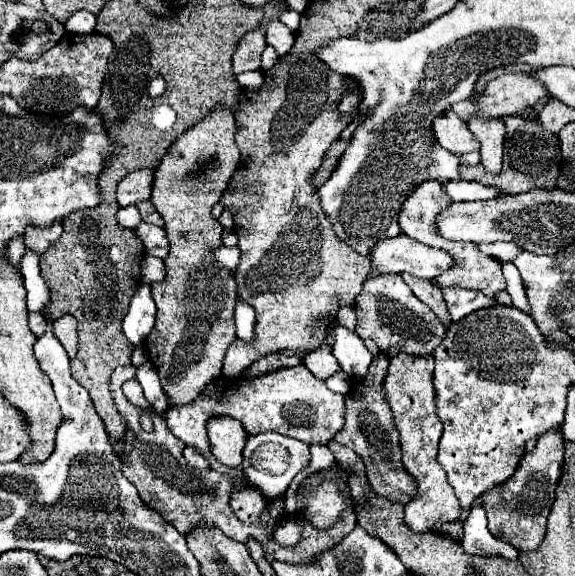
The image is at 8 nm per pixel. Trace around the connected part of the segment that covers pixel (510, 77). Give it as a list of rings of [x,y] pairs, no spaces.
[[[514,72],[514,74],[502,74],[496,80],[488,82],[486,90],[482,92],[482,96],[476,100],[462,100],[456,102],[452,106],[452,110],[462,118],[468,120],[470,114],[474,112],[482,112],[486,118],[500,118],[500,116],[514,116],[514,114],[522,114],[526,110],[530,110],[532,106],[536,106],[542,98],[550,98],[550,92],[546,90],[546,86],[542,86],[542,82],[538,82],[534,76],[524,74],[524,72]]]

